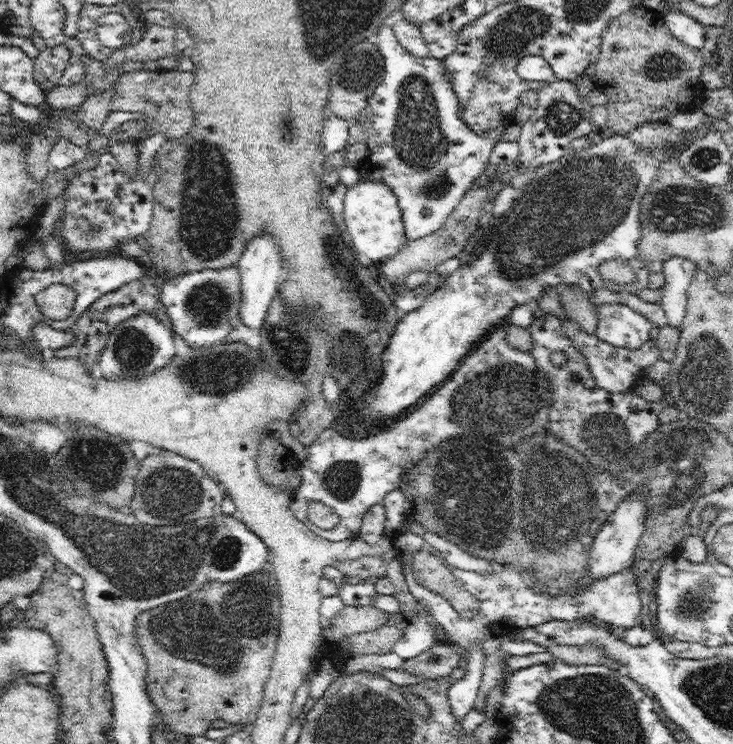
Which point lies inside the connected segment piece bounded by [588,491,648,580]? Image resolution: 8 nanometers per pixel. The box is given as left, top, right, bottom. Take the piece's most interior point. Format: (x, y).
(613, 549)

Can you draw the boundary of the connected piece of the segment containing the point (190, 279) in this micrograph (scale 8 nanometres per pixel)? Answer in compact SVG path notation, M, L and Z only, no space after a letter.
M237 266L220 270L194 270L169 278L163 277L160 299L170 316L173 331L191 347L208 347L224 342L226 336L242 322L239 315L242 302L241 276Z

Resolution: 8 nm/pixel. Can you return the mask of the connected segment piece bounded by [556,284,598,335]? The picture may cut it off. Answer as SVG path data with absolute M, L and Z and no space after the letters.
M567 284L556 286L556 290L564 310L570 314L570 319L578 323L582 331L595 335L598 325L597 312L588 299L588 294L576 286Z

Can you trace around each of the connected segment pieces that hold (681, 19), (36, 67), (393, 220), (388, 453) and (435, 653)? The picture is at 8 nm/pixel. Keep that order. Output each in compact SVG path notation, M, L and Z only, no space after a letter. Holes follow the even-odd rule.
M669 8L664 13L663 19L670 29L670 32L686 46L691 46L696 50L702 50L704 48L703 24L700 24L691 16L674 8Z
M65 44L50 48L41 48L33 60L33 77L41 89L48 93L54 88L54 84L64 74L69 65L71 50Z
M360 180L345 192L342 214L346 231L350 235L358 259L364 266L384 263L394 257L406 244L406 230L397 197L384 183Z
M508 324L495 327L484 340L480 342L468 356L458 364L456 370L450 374L442 388L432 396L426 397L426 402L412 412L404 422L398 422L396 428L382 432L376 438L360 438L352 440L352 436L340 435L334 426L323 430L318 438L306 448L306 459L301 462L300 486L291 498L289 510L300 519L310 531L317 536L339 541L353 536L358 536L362 518L374 504L382 503L384 496L391 493L397 487L401 487L408 472L414 468L414 464L428 455L430 448L440 444L442 440L450 436L462 436L462 434L484 434L488 440L502 438L506 446L516 444L518 440L538 432L547 430L549 420L549 408L552 402L552 393L549 389L547 376L538 370L531 351L516 350L506 342L505 327ZM311 501L320 501L339 514L340 522L332 530L322 530L311 523L308 518L307 506Z
M437 641L426 652L404 659L398 670L402 670L423 680L448 677L458 667L460 653L450 645L438 644Z

